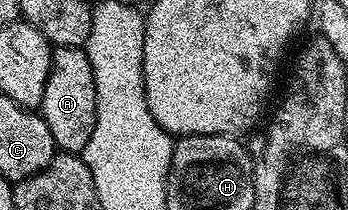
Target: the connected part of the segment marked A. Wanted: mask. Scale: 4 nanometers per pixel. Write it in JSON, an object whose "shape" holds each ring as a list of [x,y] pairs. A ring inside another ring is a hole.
{"shape":[[[55,47],[49,81],[41,104],[41,114],[53,133],[56,148],[63,153],[82,153],[93,137],[93,125],[97,121],[97,93],[93,65],[82,47]]]}

